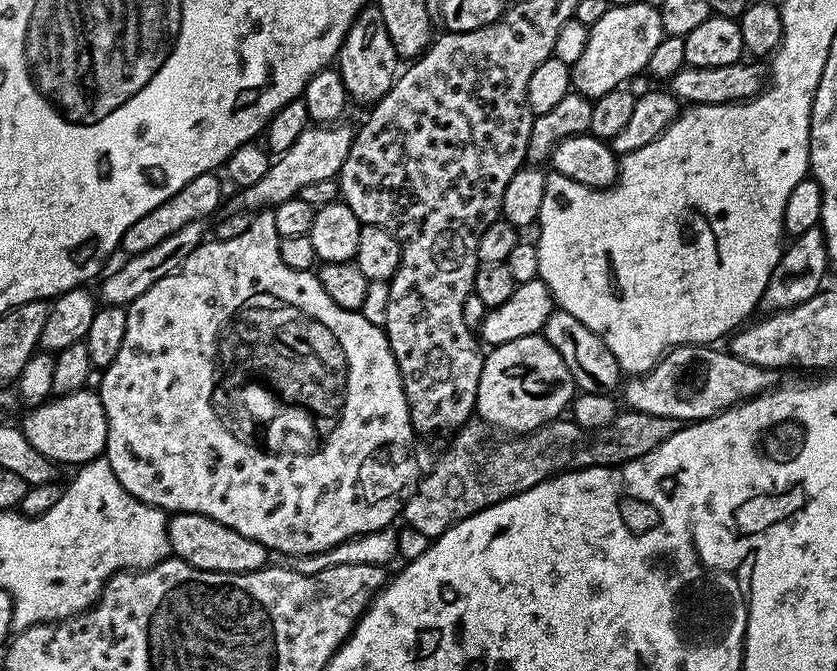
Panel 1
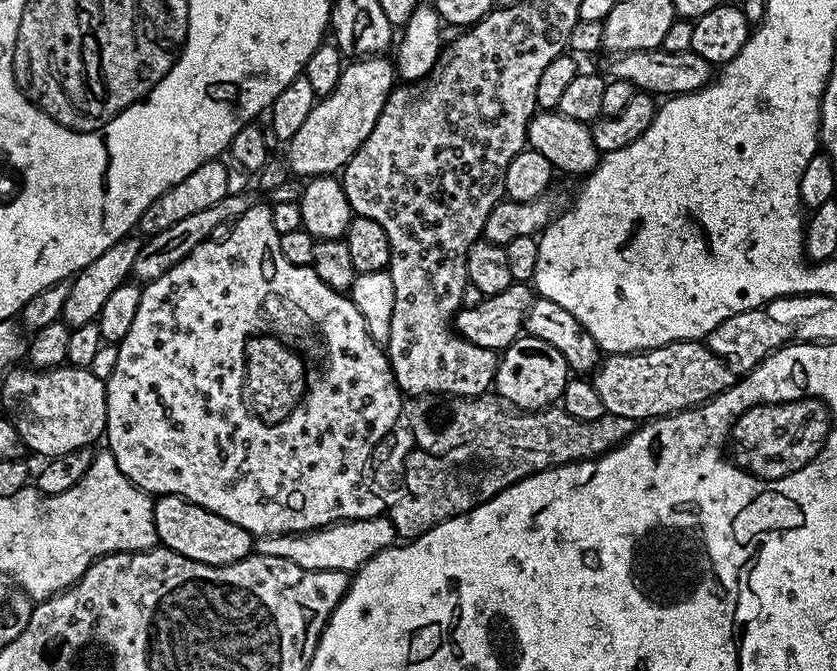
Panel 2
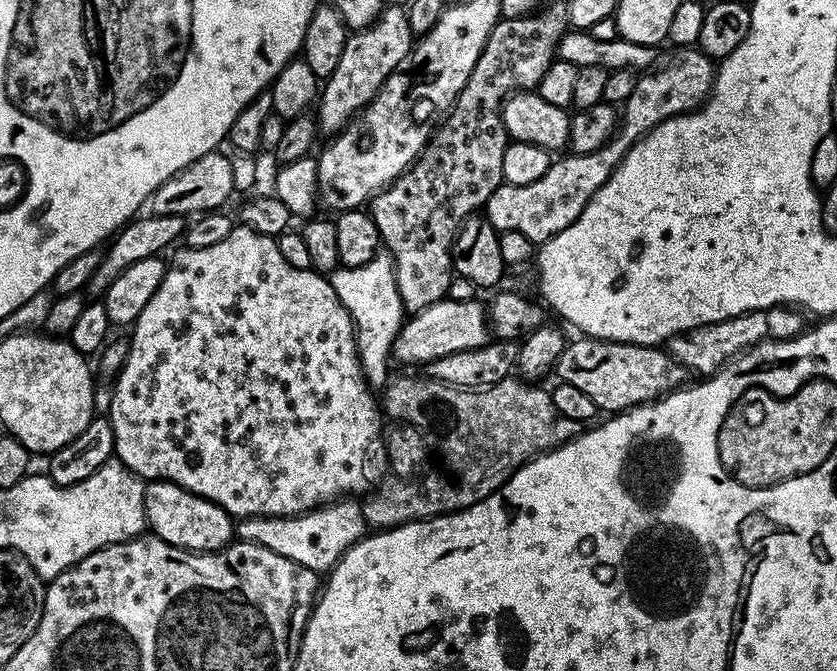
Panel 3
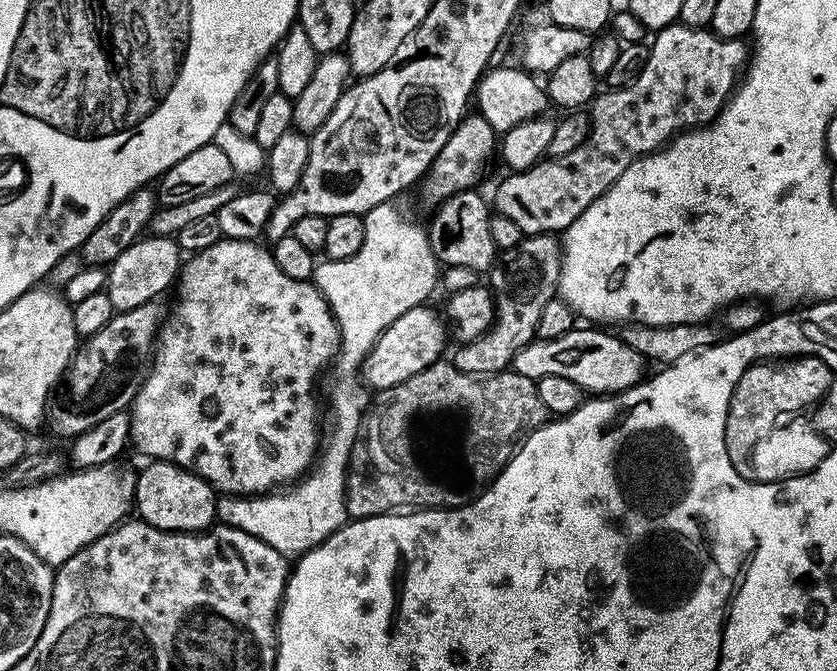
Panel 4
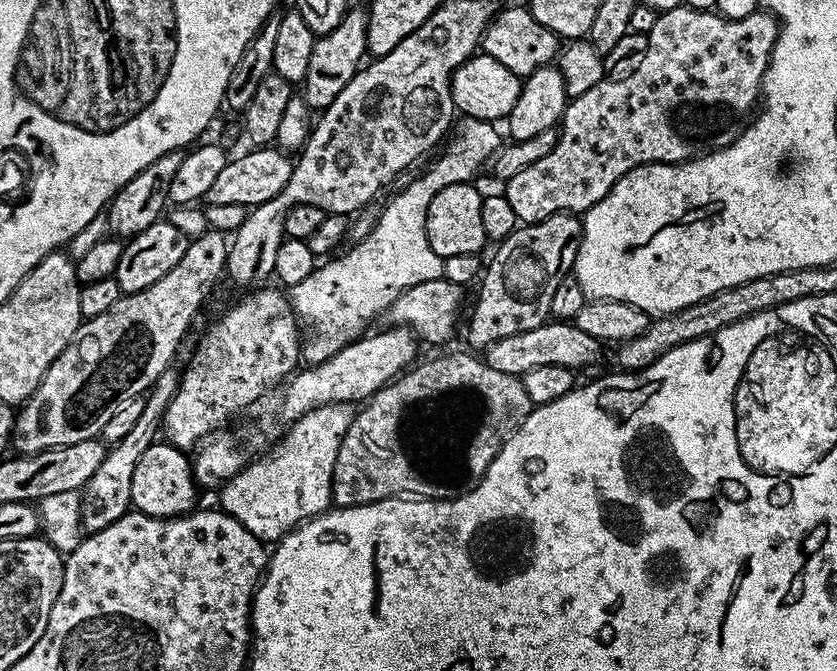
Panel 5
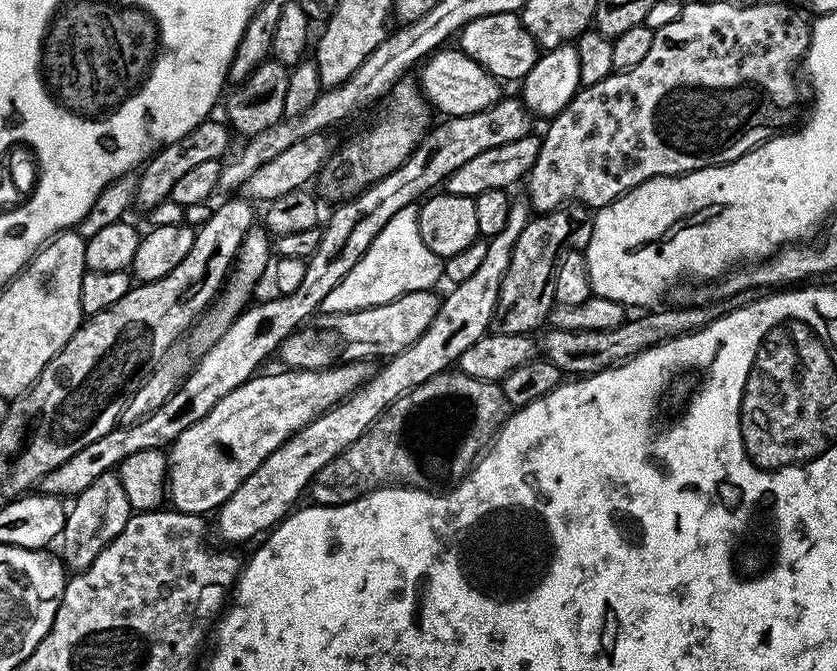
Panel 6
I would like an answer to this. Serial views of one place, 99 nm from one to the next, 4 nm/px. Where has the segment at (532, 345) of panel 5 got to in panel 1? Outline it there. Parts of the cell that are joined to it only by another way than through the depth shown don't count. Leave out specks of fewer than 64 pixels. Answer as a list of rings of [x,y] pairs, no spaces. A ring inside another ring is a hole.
[[[679,344],[676,348],[669,348],[664,356],[657,364],[651,368],[648,372],[641,372],[633,375],[631,378],[625,379],[622,384],[622,393],[624,392],[624,400],[629,409],[634,412],[641,412],[642,414],[654,414],[658,418],[670,418],[677,422],[695,422],[698,420],[709,420],[710,417],[718,415],[719,412],[724,412],[727,408],[732,408],[736,404],[742,403],[744,400],[753,400],[755,396],[761,396],[764,392],[768,391],[769,388],[773,387],[777,383],[777,373],[770,368],[759,368],[754,366],[750,362],[746,362],[742,358],[732,355],[727,350],[721,350],[719,347],[709,346],[707,344]]]

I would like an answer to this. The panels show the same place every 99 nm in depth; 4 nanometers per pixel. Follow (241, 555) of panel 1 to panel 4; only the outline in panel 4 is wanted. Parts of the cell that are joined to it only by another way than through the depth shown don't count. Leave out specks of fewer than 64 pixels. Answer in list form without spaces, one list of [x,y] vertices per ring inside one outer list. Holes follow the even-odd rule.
[[[153,460],[145,465],[144,469],[139,469],[136,477],[134,508],[139,519],[158,530],[197,534],[217,523],[218,493],[207,480],[170,460]]]

